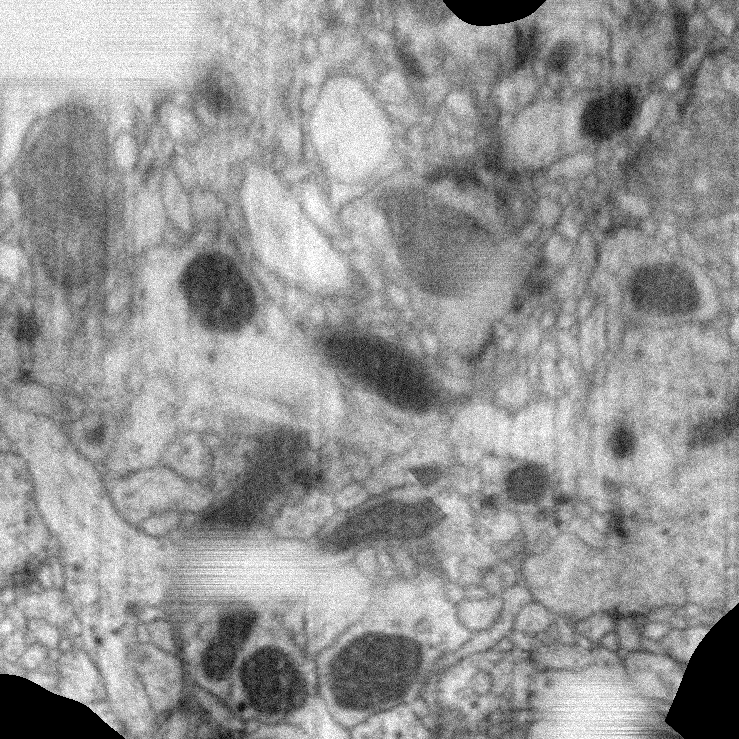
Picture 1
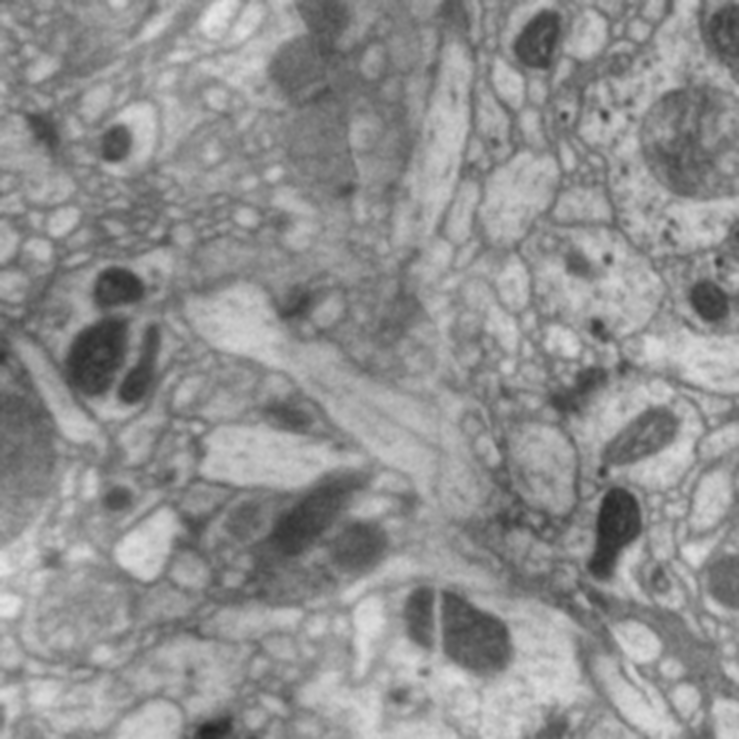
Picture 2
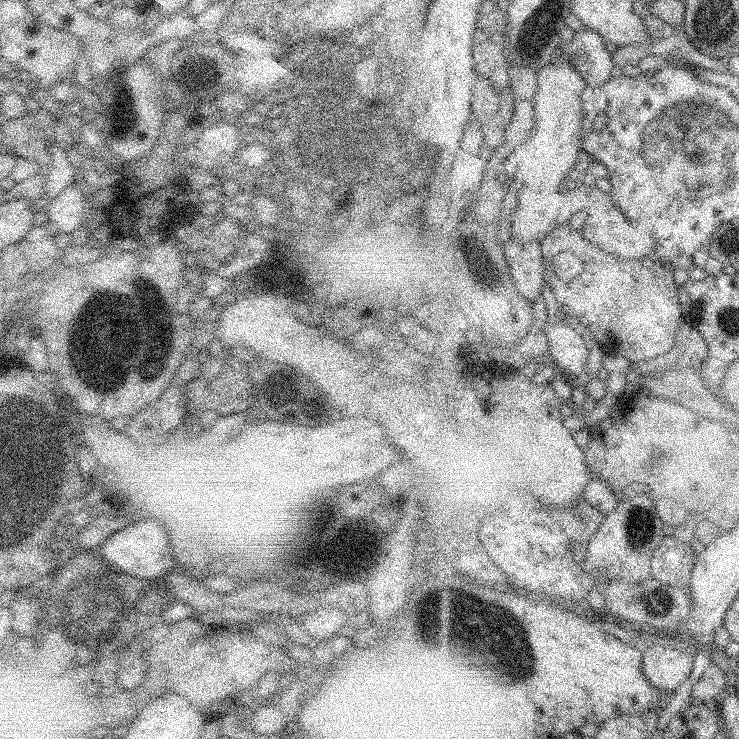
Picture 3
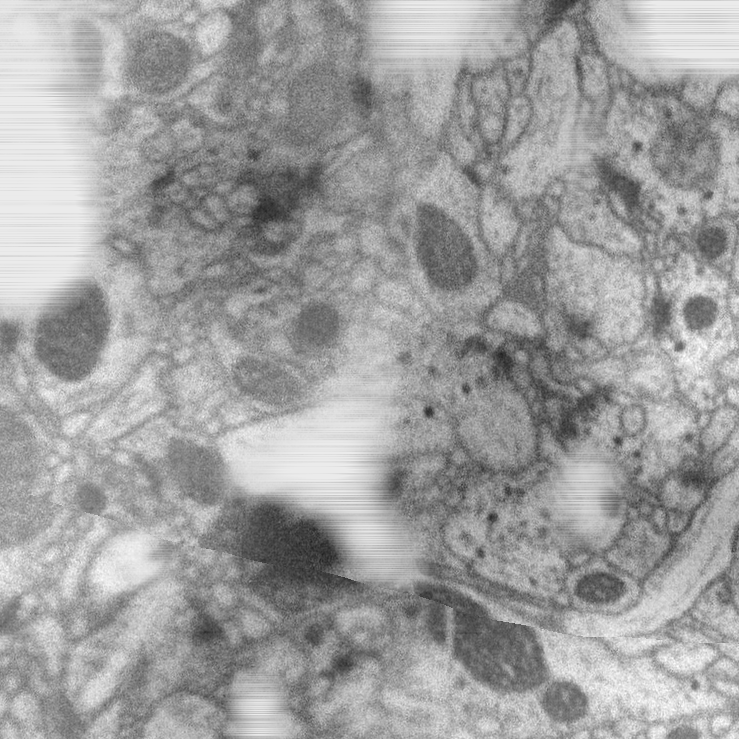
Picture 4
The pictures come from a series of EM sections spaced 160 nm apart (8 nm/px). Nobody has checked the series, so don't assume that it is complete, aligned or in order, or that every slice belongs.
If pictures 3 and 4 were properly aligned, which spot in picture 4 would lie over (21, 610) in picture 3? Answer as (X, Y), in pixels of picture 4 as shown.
(27, 606)

